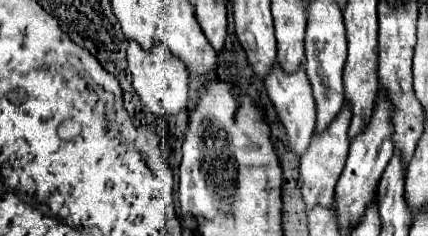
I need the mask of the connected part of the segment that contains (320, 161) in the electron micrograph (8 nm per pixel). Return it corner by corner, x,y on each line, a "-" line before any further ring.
344,105
344,109
338,113
338,117
332,121
332,125
322,135
312,137
306,155
300,159
298,173
300,173
300,181
302,181
302,199
308,207
308,211
314,209
316,205
322,205
328,209
334,203
334,185
344,169
348,147
350,147
350,141
346,135
348,125
350,125
350,115
352,115
350,107

